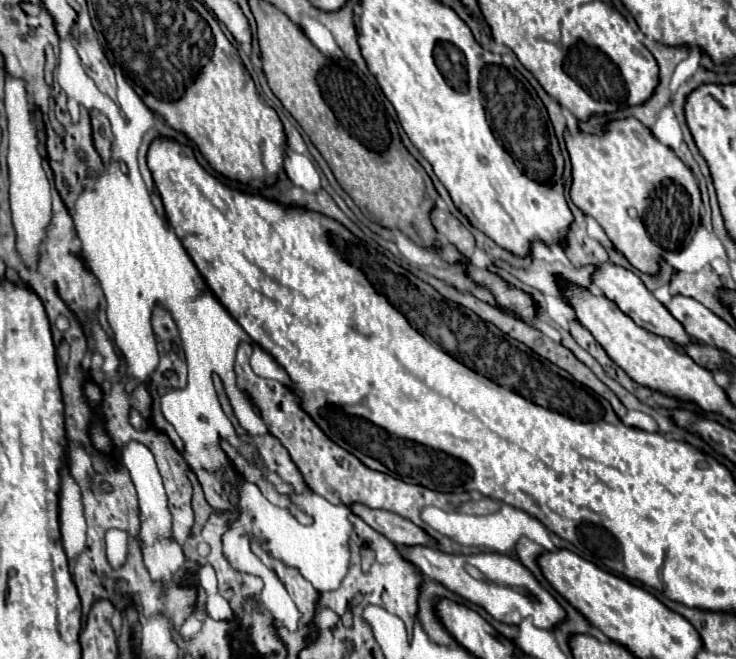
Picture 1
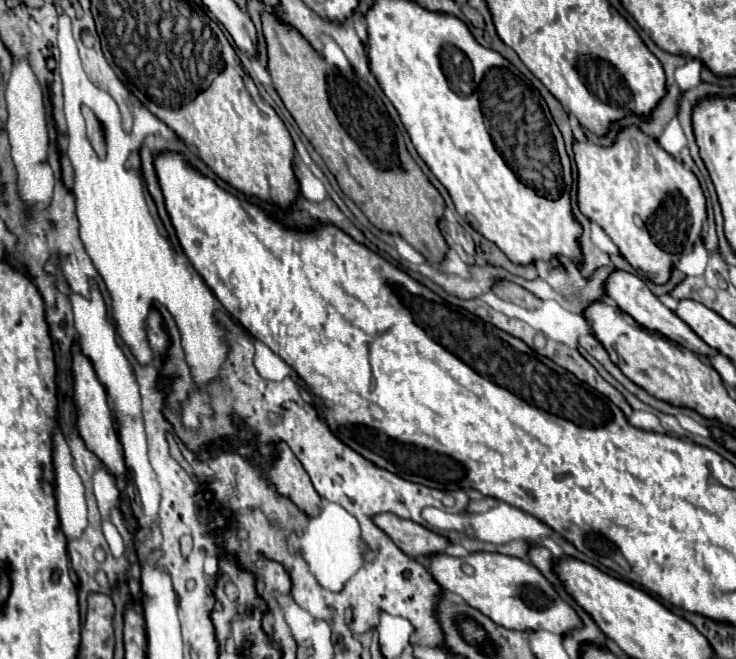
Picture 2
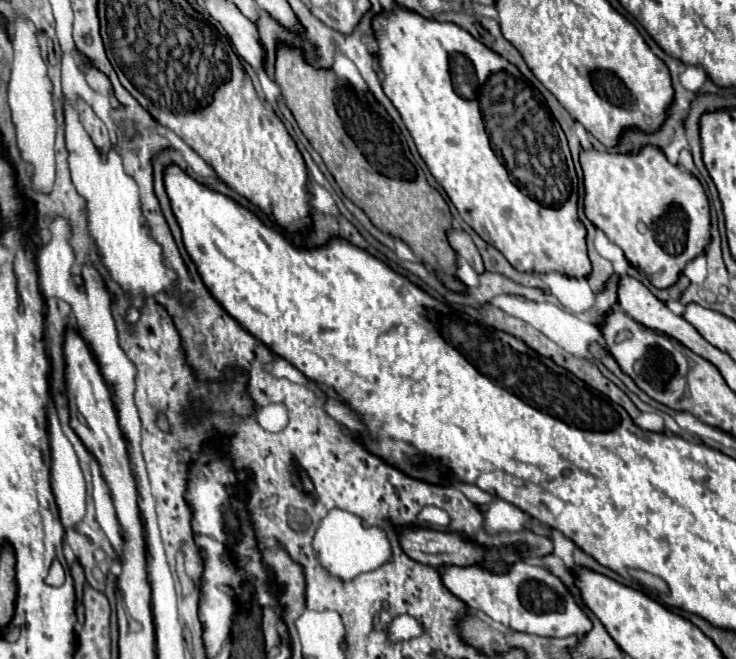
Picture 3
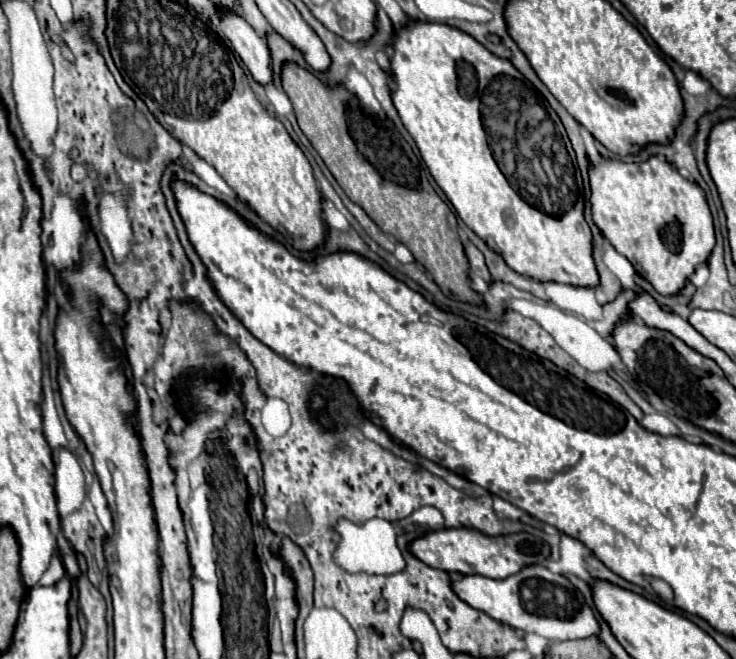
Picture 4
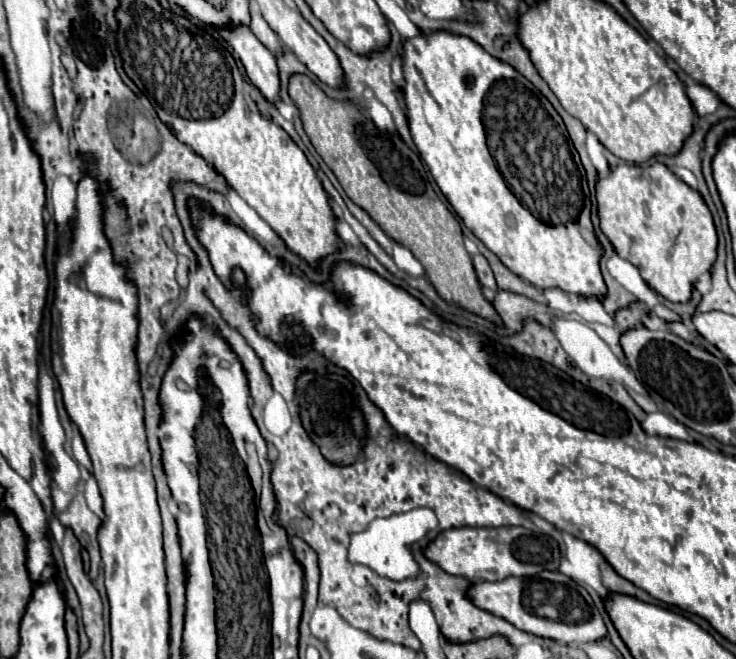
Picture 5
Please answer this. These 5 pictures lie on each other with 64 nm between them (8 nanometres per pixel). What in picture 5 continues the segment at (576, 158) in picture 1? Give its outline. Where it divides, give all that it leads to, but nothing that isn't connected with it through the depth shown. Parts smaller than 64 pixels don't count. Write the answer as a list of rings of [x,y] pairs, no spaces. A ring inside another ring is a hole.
[[[656,162],[650,168],[640,168],[638,164],[620,164],[610,168],[608,176],[598,176],[596,202],[600,228],[616,248],[618,256],[632,262],[648,286],[652,286],[666,300],[686,302],[698,276],[702,272],[710,272],[718,246],[712,214],[700,192],[684,184],[666,164]]]

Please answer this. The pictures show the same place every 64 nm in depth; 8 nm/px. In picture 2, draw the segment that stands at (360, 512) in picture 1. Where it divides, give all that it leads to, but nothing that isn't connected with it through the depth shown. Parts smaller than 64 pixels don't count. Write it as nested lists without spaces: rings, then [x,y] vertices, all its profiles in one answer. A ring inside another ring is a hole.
[[[384,512],[384,514],[376,514],[372,520],[410,558],[418,560],[418,558],[430,556],[434,552],[444,552],[444,548],[448,546],[448,540],[444,536],[434,534],[428,528],[424,528],[412,520],[402,520],[396,514]]]

